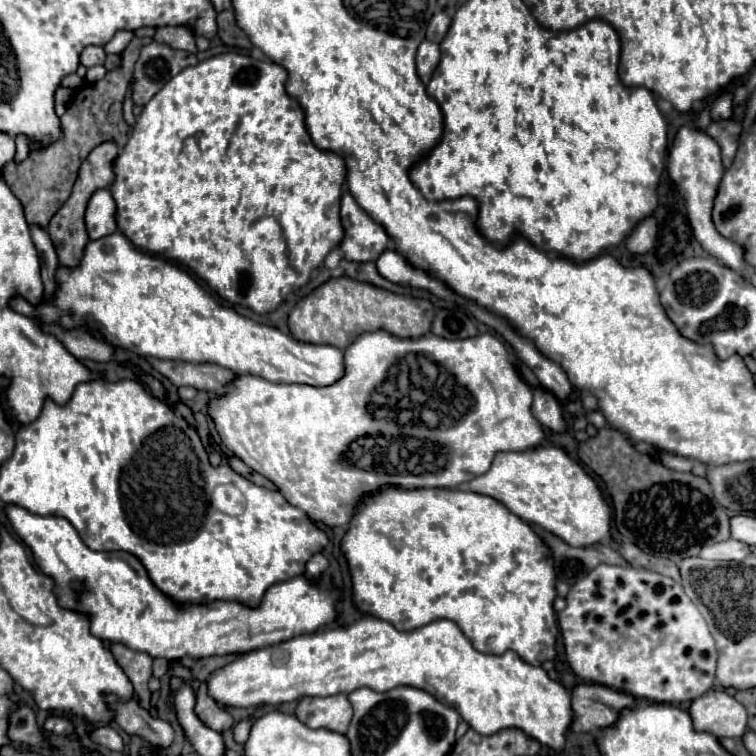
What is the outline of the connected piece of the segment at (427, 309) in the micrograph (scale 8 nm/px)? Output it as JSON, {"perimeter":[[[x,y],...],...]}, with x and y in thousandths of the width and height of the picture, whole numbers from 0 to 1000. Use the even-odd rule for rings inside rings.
{"perimeter":[[[459,365],[438,368],[409,392],[396,397],[382,415],[382,437],[390,450],[411,455],[435,455],[443,460],[459,460],[475,442],[485,437],[512,437],[528,442],[528,447],[554,447],[570,437],[575,407],[562,394],[530,392],[499,381],[485,373],[475,373]]]}

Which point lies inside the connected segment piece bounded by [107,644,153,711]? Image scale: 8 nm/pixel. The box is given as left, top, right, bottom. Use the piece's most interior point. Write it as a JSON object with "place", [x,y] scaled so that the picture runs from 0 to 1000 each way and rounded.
{"place":[181,881]}

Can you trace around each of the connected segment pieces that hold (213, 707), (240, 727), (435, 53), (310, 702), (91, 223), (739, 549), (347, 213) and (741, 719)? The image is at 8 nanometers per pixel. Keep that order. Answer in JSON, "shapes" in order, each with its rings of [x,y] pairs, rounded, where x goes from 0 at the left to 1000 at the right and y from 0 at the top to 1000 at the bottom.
{"shapes":[[[[269,905],[261,915],[261,931],[258,931],[258,944],[263,947],[263,952],[276,960],[284,968],[298,968],[303,963],[308,963],[308,950],[303,942],[298,942],[287,929],[279,929],[279,923],[274,923],[274,918],[269,918]]],[[[321,952],[321,955],[316,955],[316,958],[308,963],[308,974],[311,974],[311,981],[313,981],[313,984],[324,984],[324,979],[327,979],[327,974],[329,974],[329,960],[332,960],[332,955],[329,955],[329,952]]],[[[562,53],[552,66],[552,98],[560,111],[570,106],[570,98],[578,85],[581,85],[581,61],[575,56]]],[[[456,918],[433,923],[398,923],[390,937],[390,947],[409,963],[430,963],[448,971],[459,968],[464,944],[467,937]]],[[[142,249],[128,251],[120,259],[112,280],[112,299],[115,299],[118,315],[131,317],[136,312],[149,310],[155,304],[152,283],[155,283],[155,272],[147,254]]],[[[964,712],[964,714],[948,717],[946,722],[930,722],[930,728],[925,730],[925,738],[933,738],[933,741],[972,741],[972,743],[978,743],[991,733],[993,733],[993,728],[988,725],[988,720]]],[[[456,254],[451,265],[451,291],[456,302],[451,320],[456,344],[496,347],[515,328],[515,312],[507,299],[501,299],[462,254]]],[[[938,913],[919,923],[911,934],[911,944],[919,966],[946,971],[948,976],[980,976],[988,968],[988,942],[983,939],[983,931],[978,931],[967,918],[956,913]]]]}

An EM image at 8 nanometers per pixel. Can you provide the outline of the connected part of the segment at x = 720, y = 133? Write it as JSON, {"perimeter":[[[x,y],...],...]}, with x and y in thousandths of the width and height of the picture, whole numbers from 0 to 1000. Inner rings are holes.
{"perimeter":[[[956,159],[956,161],[940,161],[940,167],[933,172],[938,183],[943,183],[951,196],[954,196],[954,209],[956,209],[956,220],[964,222],[972,201],[975,201],[975,185],[980,177],[980,164],[967,161],[967,159]]]}

